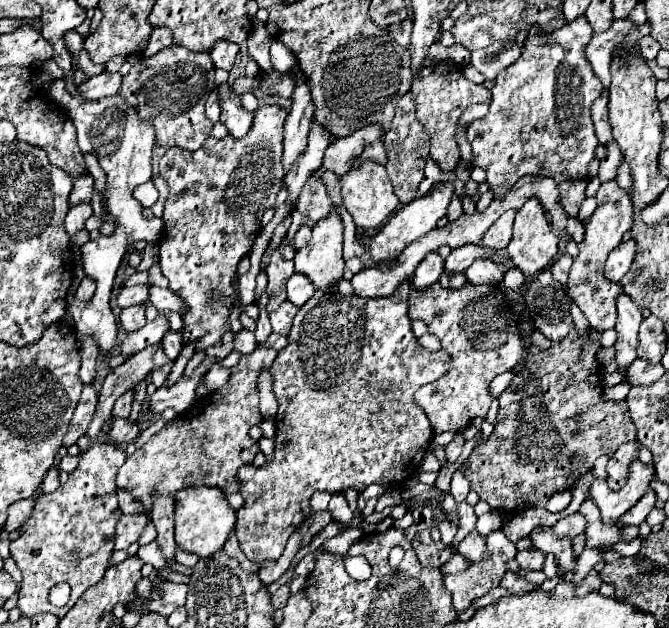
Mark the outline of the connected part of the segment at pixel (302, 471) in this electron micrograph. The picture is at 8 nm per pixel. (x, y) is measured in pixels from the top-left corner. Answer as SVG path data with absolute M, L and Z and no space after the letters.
M403 281L403 285L399 285L399 289L389 295L389 297L377 297L377 299L363 299L363 297L355 297L355 295L341 295L341 293L315 293L305 305L301 305L299 313L295 315L293 321L293 329L289 333L289 345L285 349L279 351L271 373L273 373L273 393L279 401L279 411L275 415L275 427L277 427L277 435L275 435L275 459L267 461L263 467L253 467L253 465L245 465L239 471L239 481L241 481L241 495L245 499L245 507L241 507L237 511L237 525L235 525L235 533L239 539L239 545L243 549L243 553L255 561L255 563L263 563L265 559L279 559L287 539L291 537L293 531L299 529L299 525L309 517L309 499L313 495L313 491L327 491L327 493L343 493L345 489L353 487L355 491L365 491L371 483L379 483L383 487L399 487L405 481L409 481L421 467L423 455L427 451L427 447L433 441L433 429L431 423L425 415L423 409L419 409L419 405L415 405L413 401L413 393L425 385L431 383L435 379L439 379L447 367L451 365L451 357L445 351L437 351L431 353L427 349L423 349L417 343L417 337L411 331L411 319L407 315L407 299L409 299L409 281Z

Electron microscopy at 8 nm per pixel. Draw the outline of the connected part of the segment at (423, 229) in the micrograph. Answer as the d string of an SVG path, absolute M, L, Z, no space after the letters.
M437 183L433 191L429 191L427 195L423 195L423 197L419 197L419 199L413 199L409 205L401 207L401 209L389 219L389 223L371 239L371 245L369 245L371 259L373 259L375 263L395 261L395 259L401 255L401 251L405 249L405 245L413 243L413 241L419 239L421 235L425 235L425 233L429 233L431 229L435 229L437 221L447 215L447 207L449 207L453 195L455 195L453 183Z

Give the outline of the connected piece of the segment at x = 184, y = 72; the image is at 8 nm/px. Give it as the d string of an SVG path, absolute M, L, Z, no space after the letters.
M171 45L153 57L143 57L141 61L137 61L131 67L131 73L123 77L123 85L121 85L119 93L127 99L129 105L135 105L141 119L153 123L153 127L157 131L157 145L161 145L161 147L175 145L175 147L181 147L187 151L195 151L203 145L203 141L211 135L211 129L213 129L213 123L205 117L205 101L215 87L213 75L215 75L215 65L207 51L195 53L185 47Z

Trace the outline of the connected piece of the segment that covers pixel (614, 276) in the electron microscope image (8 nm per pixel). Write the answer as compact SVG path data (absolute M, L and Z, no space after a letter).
M633 239L623 241L609 253L609 259L605 263L605 277L611 279L613 283L619 283L621 277L629 271L633 257L635 257L635 241Z

